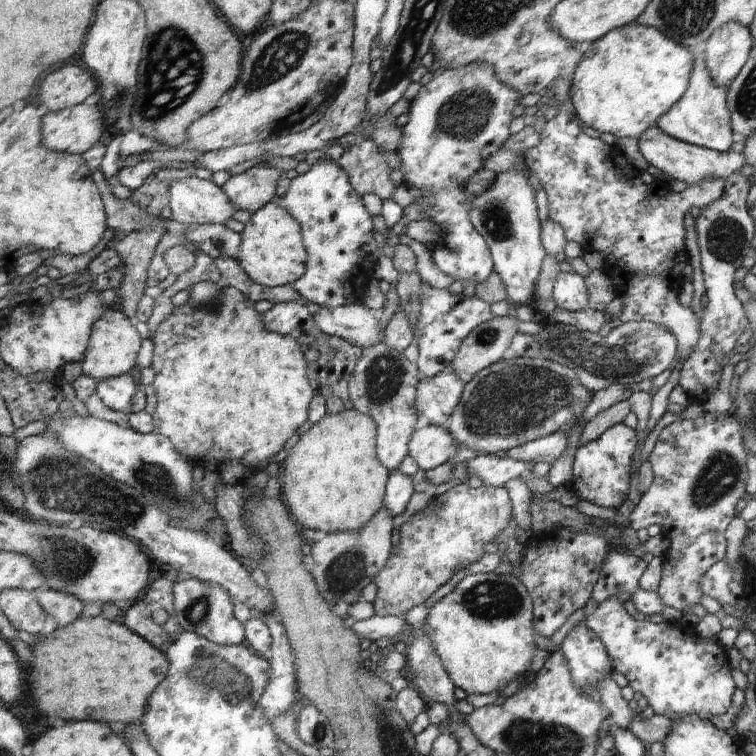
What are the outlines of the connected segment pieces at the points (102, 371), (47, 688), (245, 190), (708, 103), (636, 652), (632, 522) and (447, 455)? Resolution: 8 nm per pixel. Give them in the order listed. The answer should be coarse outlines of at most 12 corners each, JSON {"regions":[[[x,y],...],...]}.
{"regions":[[[109,307],[94,324],[84,373],[128,374],[143,347],[136,321]],[[127,625],[39,636],[29,685],[68,723],[142,724],[170,658]],[[266,162],[223,188],[238,210],[255,213],[278,195],[283,172]],[[700,47],[686,94],[656,125],[726,154],[734,143],[729,88],[714,84]],[[584,609],[612,670],[655,715],[733,709],[727,649],[682,621]],[[738,421],[663,428],[627,523],[668,541],[655,594],[681,612],[727,551],[749,477]],[[448,427],[414,433],[410,454],[425,471],[460,451]]]}

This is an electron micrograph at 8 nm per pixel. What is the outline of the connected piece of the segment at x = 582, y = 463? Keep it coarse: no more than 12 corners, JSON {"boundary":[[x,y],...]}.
{"boundary":[[608,427],[577,450],[567,487],[619,509],[630,490],[636,432]]}

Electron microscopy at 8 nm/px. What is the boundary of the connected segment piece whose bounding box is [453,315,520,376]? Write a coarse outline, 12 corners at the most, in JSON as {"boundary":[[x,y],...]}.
{"boundary":[[515,316],[478,326],[454,360],[458,374],[500,361],[520,334]]}

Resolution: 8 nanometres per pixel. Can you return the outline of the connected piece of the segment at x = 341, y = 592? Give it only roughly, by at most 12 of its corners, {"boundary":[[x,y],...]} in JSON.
{"boundary":[[393,511],[312,543],[332,607],[364,602],[393,557]]}

